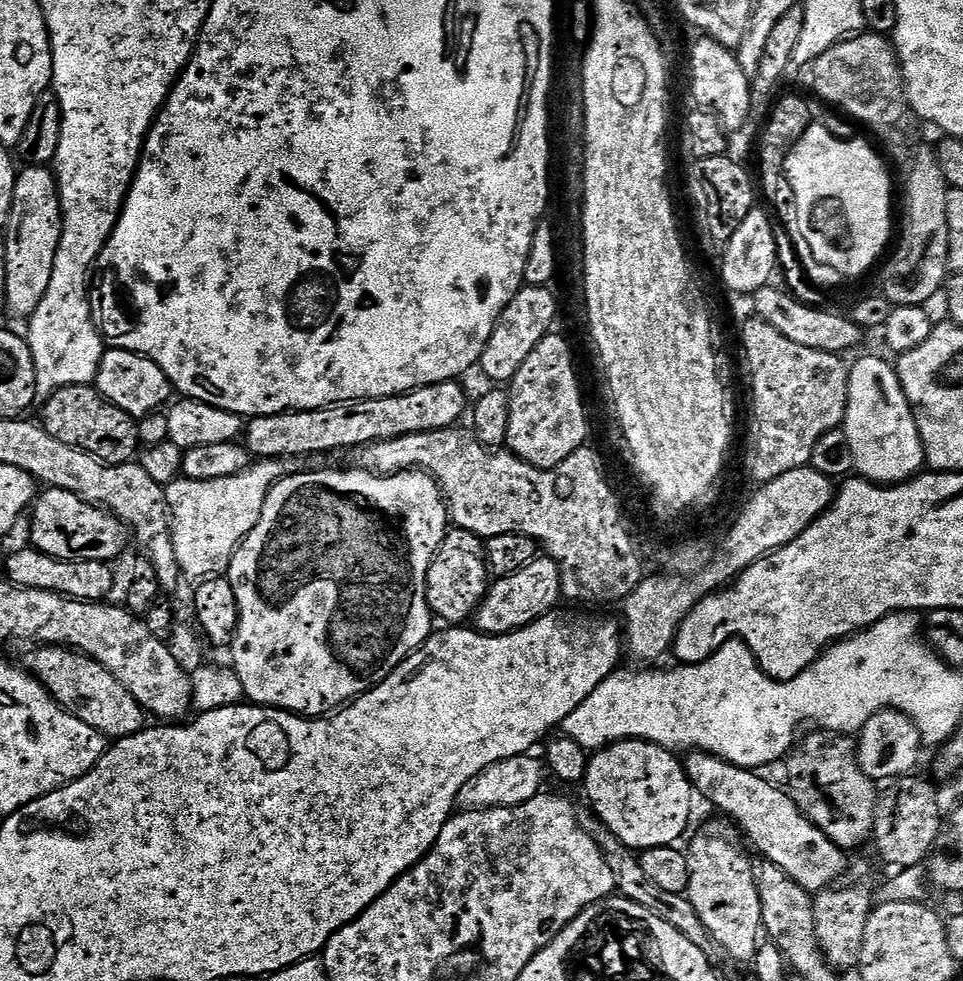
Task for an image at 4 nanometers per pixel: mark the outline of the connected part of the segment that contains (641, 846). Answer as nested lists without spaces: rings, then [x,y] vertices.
[[[624,740],[598,750],[588,763],[583,787],[592,800],[597,816],[604,822],[603,827],[614,833],[620,842],[636,852],[656,847],[673,847],[685,834],[692,818],[694,787],[683,763],[671,751],[644,740]]]

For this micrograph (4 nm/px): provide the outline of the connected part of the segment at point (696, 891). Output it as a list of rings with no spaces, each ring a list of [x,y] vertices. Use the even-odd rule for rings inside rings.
[[[719,819],[702,825],[700,833],[693,838],[692,845],[686,848],[689,862],[689,886],[686,895],[694,910],[698,910],[698,918],[702,918],[706,930],[710,930],[712,937],[719,942],[723,955],[744,964],[747,960],[755,961],[756,949],[762,943],[762,902],[759,901],[759,888],[755,882],[754,860],[735,844],[737,825],[731,819]]]

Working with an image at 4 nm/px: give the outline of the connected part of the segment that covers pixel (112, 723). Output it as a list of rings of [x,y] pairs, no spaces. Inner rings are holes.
[[[52,646],[49,649],[48,654],[40,660],[38,679],[67,712],[74,714],[82,722],[86,722],[86,726],[101,732],[105,738],[112,738],[112,736],[116,736],[115,738],[131,737],[135,736],[137,732],[145,731],[144,719],[146,719],[146,713],[144,708],[134,698],[132,691],[106,666],[102,666],[97,660],[91,660],[83,652],[71,648]]]

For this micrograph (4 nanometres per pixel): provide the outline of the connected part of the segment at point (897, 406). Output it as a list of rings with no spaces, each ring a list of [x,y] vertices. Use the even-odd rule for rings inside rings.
[[[864,356],[857,364],[853,363],[849,367],[848,377],[850,390],[842,431],[846,434],[846,442],[850,442],[850,450],[854,453],[855,471],[863,479],[885,486],[902,484],[913,476],[919,476],[926,464],[924,447],[912,407],[902,390],[895,367],[891,363],[887,364],[880,356]]]

